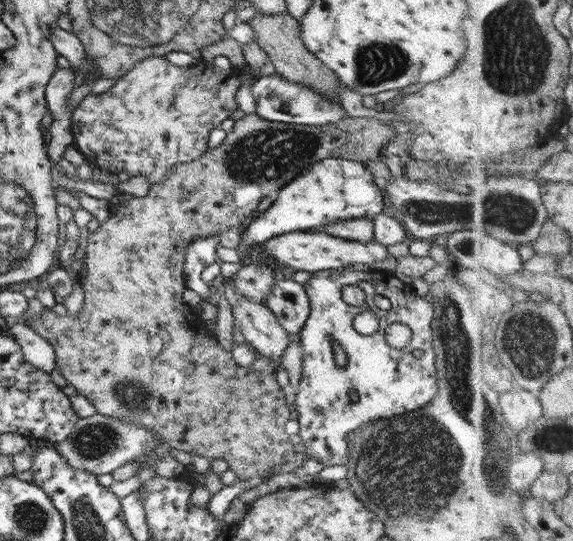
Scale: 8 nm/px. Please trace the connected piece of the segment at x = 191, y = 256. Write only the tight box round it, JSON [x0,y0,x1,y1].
[181,235,219,299]

